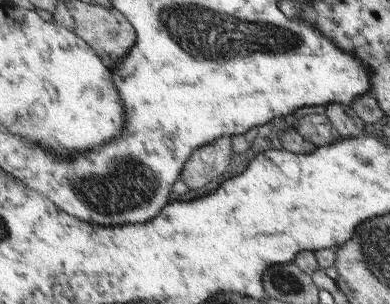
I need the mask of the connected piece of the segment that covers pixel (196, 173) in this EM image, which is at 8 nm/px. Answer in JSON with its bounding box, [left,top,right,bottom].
[180,136,233,190]

